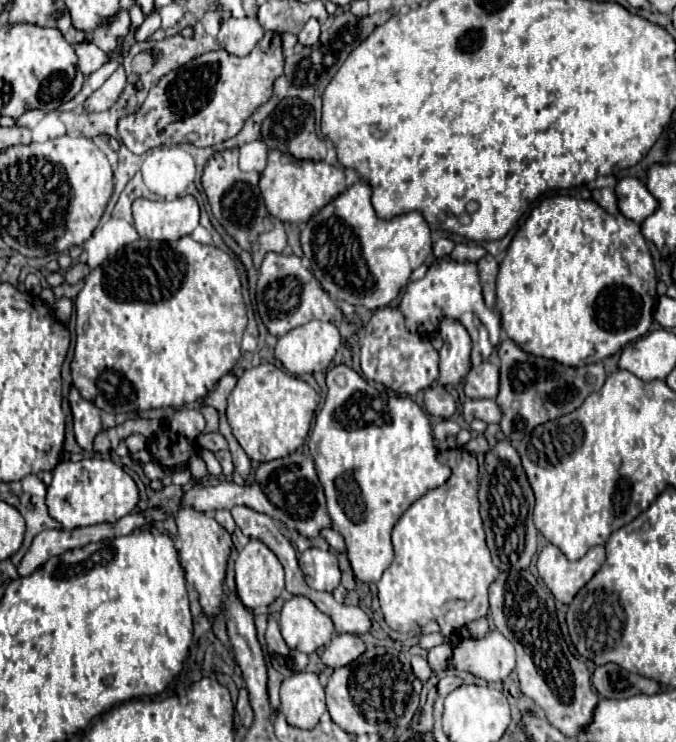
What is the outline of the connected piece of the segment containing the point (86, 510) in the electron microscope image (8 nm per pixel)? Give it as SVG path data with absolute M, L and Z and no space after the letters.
M80 459L80 461L60 461L52 469L52 483L48 485L46 505L52 519L56 519L64 529L76 529L96 523L114 523L128 515L138 503L138 487L134 479L116 467L112 461L104 459Z

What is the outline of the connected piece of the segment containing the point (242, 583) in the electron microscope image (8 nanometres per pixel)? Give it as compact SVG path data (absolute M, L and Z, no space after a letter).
M258 539L240 551L234 561L236 589L244 607L268 607L284 591L284 569L278 557Z

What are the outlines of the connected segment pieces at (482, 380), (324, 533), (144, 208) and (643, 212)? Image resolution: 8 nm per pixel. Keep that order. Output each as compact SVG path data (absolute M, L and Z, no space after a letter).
M490 361L472 367L466 375L464 393L472 399L496 399L498 395L498 367Z
M333 528L323 529L321 531L321 536L328 542L333 550L337 552L346 550L343 537Z
M192 195L176 201L136 199L132 203L134 227L142 239L176 241L190 235L198 225L198 203Z
M626 177L616 185L618 205L620 213L634 223L642 223L648 215L652 215L658 209L658 201L652 197L652 193L646 189L646 185L640 179Z

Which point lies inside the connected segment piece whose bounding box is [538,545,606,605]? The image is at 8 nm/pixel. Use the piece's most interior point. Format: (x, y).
(564, 578)

